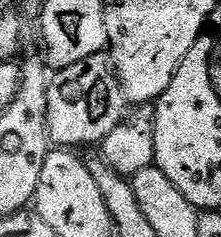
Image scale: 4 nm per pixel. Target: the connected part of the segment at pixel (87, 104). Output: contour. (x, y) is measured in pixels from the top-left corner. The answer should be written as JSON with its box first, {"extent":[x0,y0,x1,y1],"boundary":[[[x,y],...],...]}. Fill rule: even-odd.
{"extent":[46,54,126,149],"boundary":[[[107,54],[91,55],[74,65],[59,68],[50,78],[46,97],[48,138],[53,144],[64,149],[80,149],[83,143],[99,145],[106,133],[110,133],[110,129],[114,129],[125,118],[124,107],[126,108],[124,90],[120,88],[120,80],[117,79],[111,58]]]}

